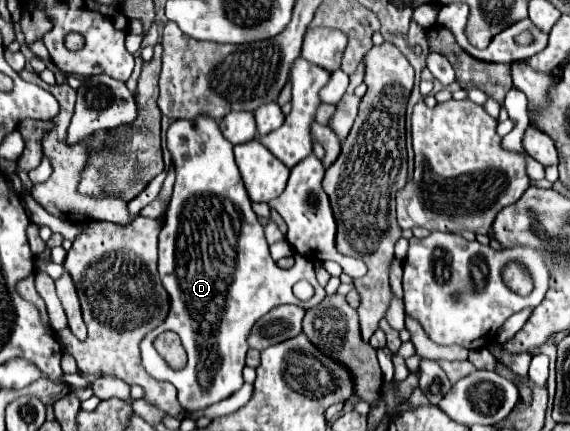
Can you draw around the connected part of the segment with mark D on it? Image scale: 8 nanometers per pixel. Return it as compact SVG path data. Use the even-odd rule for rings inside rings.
M198 117L194 121L186 121L186 119L174 121L168 129L168 149L170 149L172 161L176 165L176 183L174 183L172 201L162 219L158 273L160 273L162 285L170 297L170 311L168 311L166 321L142 339L140 351L142 351L142 367L146 369L146 373L158 381L170 381L178 389L180 407L188 413L196 413L196 411L202 411L202 409L230 397L234 391L238 391L242 387L242 383L244 383L242 369L244 369L244 359L246 359L246 351L248 351L246 337L250 333L250 327L262 315L266 315L272 307L286 305L286 303L298 305L302 309L310 309L326 297L326 291L316 281L314 265L310 259L295 253L293 267L280 269L274 263L274 259L270 257L262 225L260 225L256 213L252 211L250 197L246 193L238 165L234 161L232 143L228 143L224 139L224 135L214 119ZM300 279L310 281L316 289L316 293L310 301L298 301L292 293L294 283L298 283ZM166 329L180 335L182 345L188 353L186 367L178 369L178 371L170 369L152 347L152 341L156 339L156 335L160 335Z

